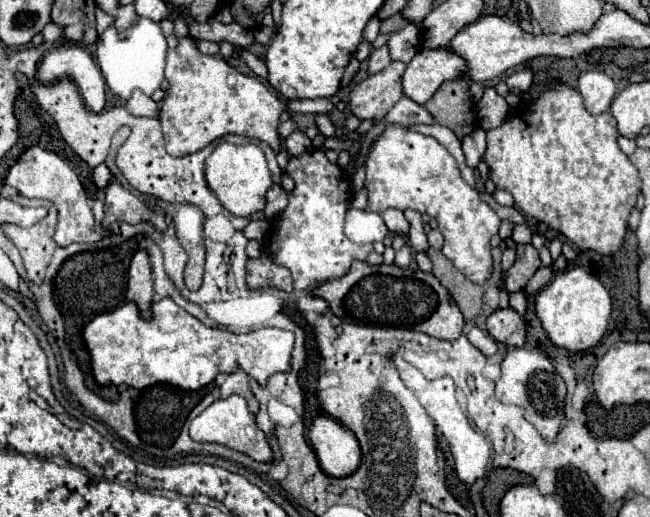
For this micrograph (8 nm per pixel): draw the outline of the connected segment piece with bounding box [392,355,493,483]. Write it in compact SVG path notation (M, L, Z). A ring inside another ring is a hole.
M394 355L392 359L394 359L396 367L398 367L398 373L400 373L404 385L420 399L420 403L424 405L424 409L426 409L428 415L434 419L436 435L439 438L443 438L440 436L444 436L445 439L443 440L448 441L450 453L452 453L454 463L456 463L456 475L458 475L458 479L462 483L474 483L476 479L484 477L493 450L490 441L480 431L476 431L472 427L472 423L468 421L468 417L466 417L466 393L457 388L450 377L440 377L440 379L428 381L418 369L414 369L412 365L408 365L400 355Z

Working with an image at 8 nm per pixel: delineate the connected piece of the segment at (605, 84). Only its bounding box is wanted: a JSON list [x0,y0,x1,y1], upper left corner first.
[578,71,616,115]

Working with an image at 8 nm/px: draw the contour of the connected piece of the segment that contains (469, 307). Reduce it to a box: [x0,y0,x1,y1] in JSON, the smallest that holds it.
[426,249,486,323]

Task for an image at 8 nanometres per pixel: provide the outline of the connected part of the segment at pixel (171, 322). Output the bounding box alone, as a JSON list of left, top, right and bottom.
[82,297,294,391]

